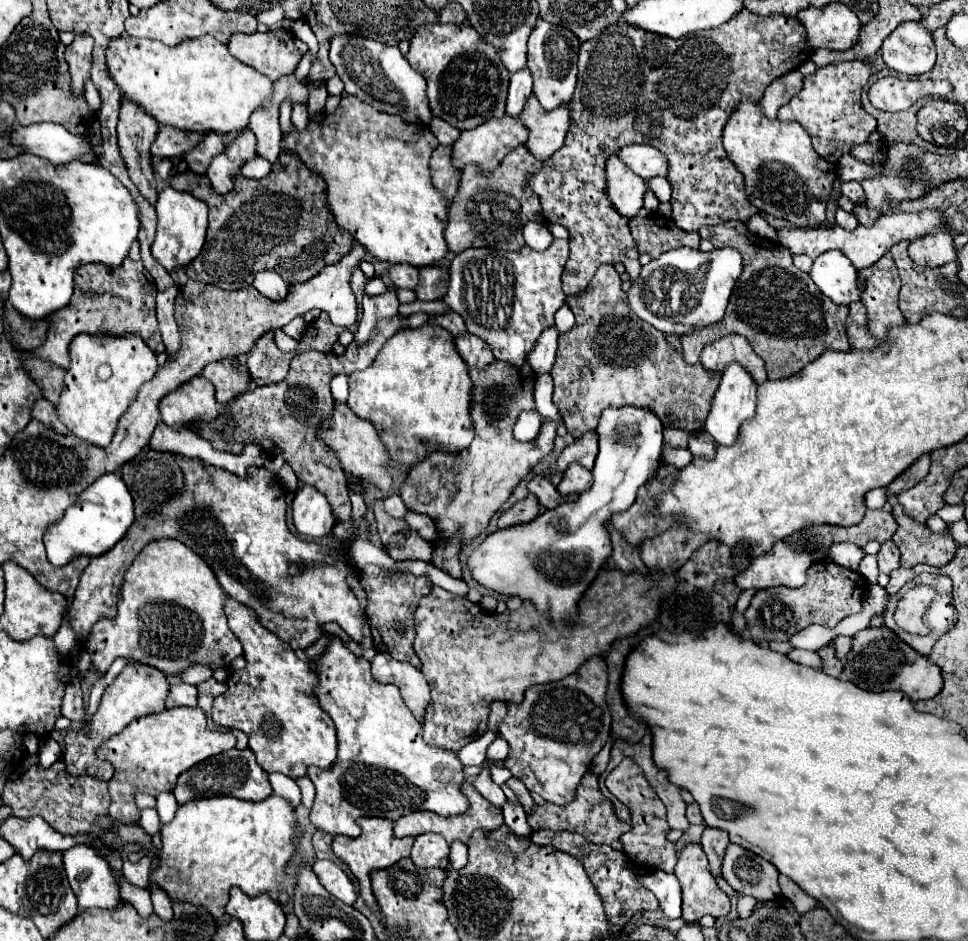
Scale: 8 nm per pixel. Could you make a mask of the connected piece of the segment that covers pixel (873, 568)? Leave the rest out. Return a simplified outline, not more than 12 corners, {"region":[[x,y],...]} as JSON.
{"region":[[864,555],[858,573],[868,581],[876,583],[878,563],[876,555]]}

